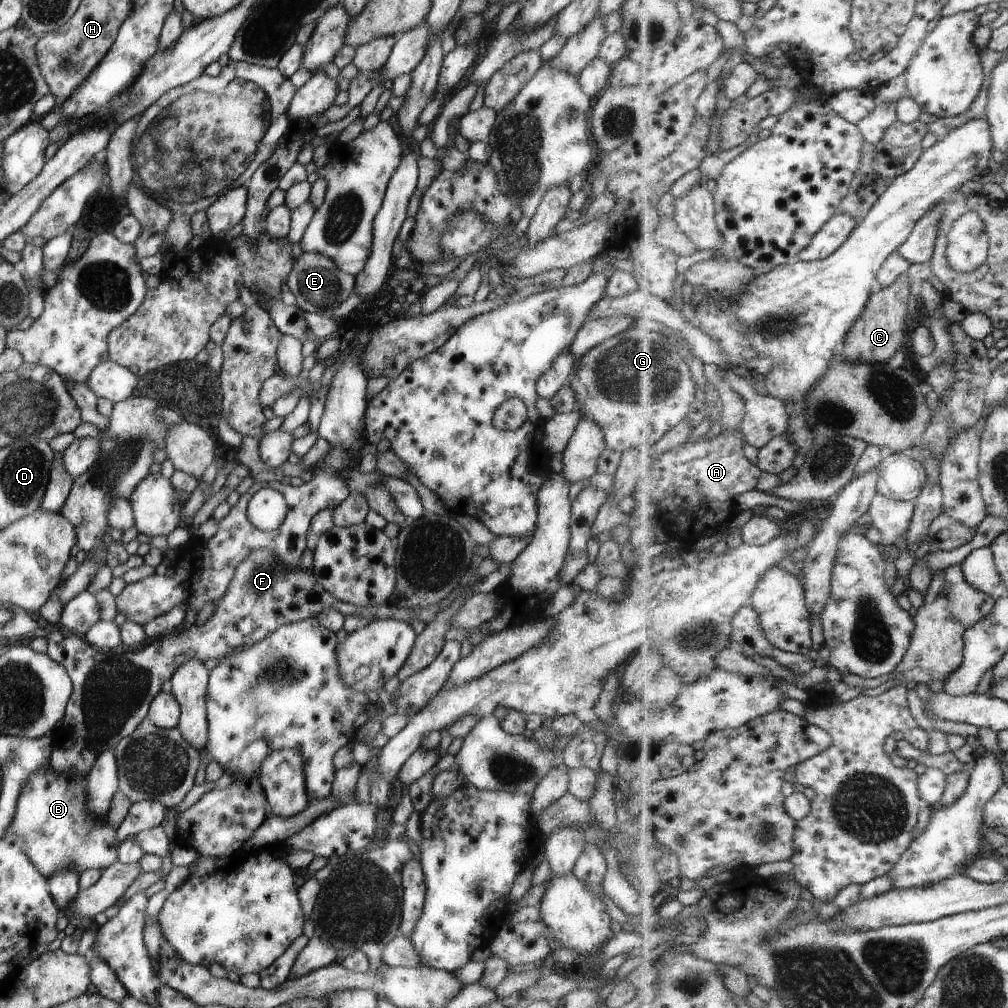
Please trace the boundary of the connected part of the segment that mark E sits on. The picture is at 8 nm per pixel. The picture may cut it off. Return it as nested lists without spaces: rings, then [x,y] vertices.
[[[301,253],[293,258],[293,264],[284,282],[295,297],[296,306],[303,313],[324,313],[343,302],[353,290],[354,276],[341,272],[337,265],[319,253]]]

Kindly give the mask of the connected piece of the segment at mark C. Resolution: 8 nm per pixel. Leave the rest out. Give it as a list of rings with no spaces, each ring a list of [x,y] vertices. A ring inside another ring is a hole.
[[[909,274],[899,276],[887,288],[877,288],[870,296],[866,309],[861,317],[855,321],[844,340],[842,358],[852,363],[885,364],[897,354],[897,350],[904,344],[905,318],[907,318],[907,301],[911,296],[911,282]]]

